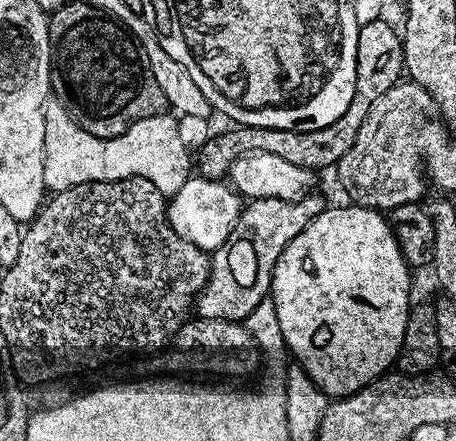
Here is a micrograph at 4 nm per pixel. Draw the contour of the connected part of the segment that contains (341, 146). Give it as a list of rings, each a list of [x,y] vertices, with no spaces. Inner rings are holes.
[[[387,18],[360,24],[353,102],[349,102],[345,114],[341,114],[337,122],[329,126],[321,126],[321,130],[309,130],[308,132],[231,126],[228,132],[223,132],[220,136],[219,133],[212,135],[211,139],[198,148],[198,175],[210,180],[223,180],[230,173],[233,162],[237,162],[237,158],[241,158],[246,152],[275,152],[277,158],[285,158],[285,162],[293,162],[293,166],[305,166],[312,170],[334,169],[339,159],[353,146],[357,138],[357,130],[361,130],[361,122],[365,122],[373,102],[377,102],[377,98],[381,98],[385,90],[400,83],[404,72],[403,38],[400,29],[396,25],[394,28]]]

